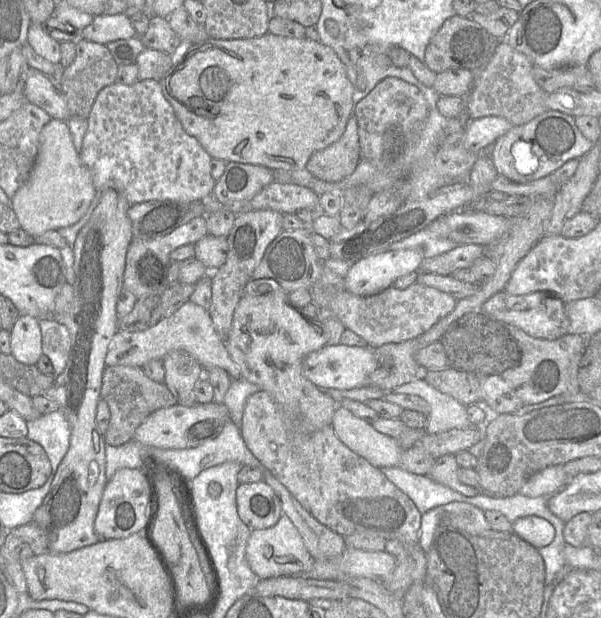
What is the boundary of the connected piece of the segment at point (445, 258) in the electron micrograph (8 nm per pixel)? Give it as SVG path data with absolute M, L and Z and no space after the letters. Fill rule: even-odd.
M480 244L458 245L451 251L424 259L419 270L424 273L451 275L454 271L469 268L472 263L485 253L485 246Z

